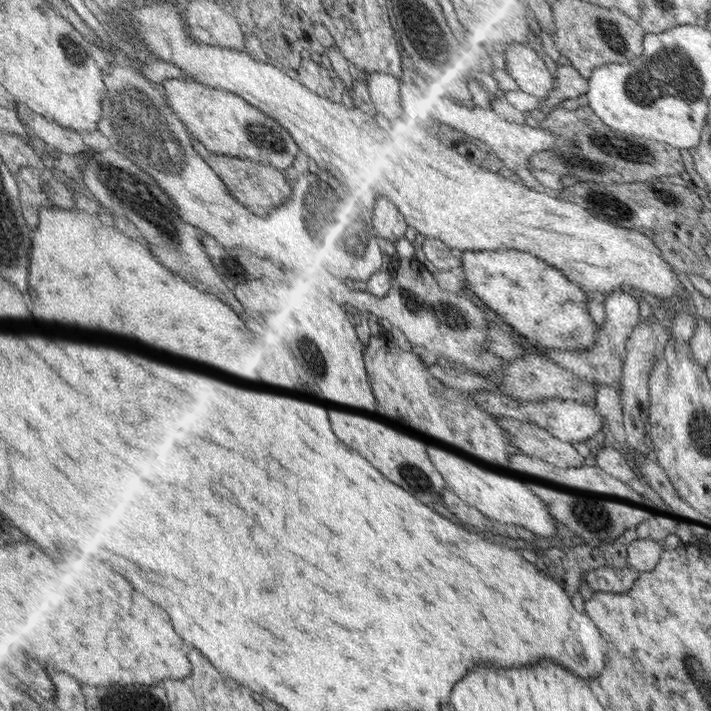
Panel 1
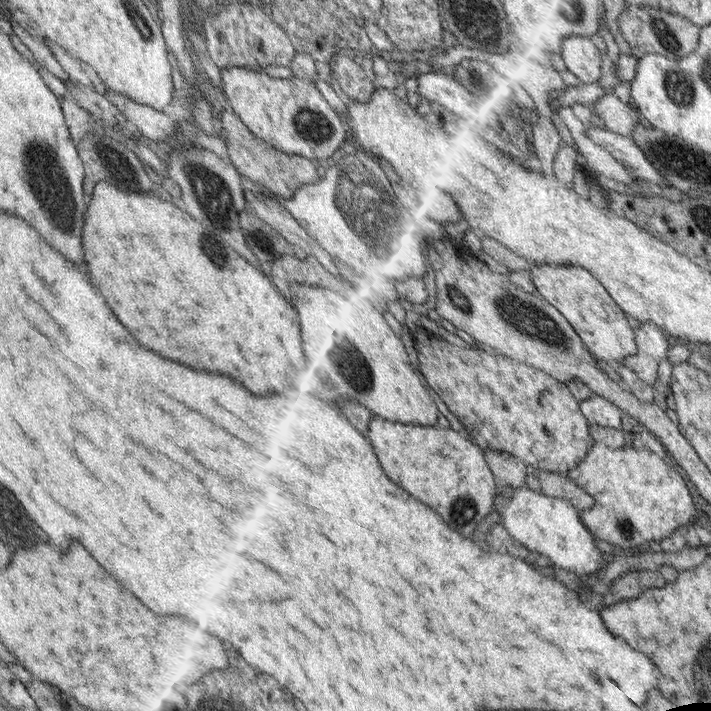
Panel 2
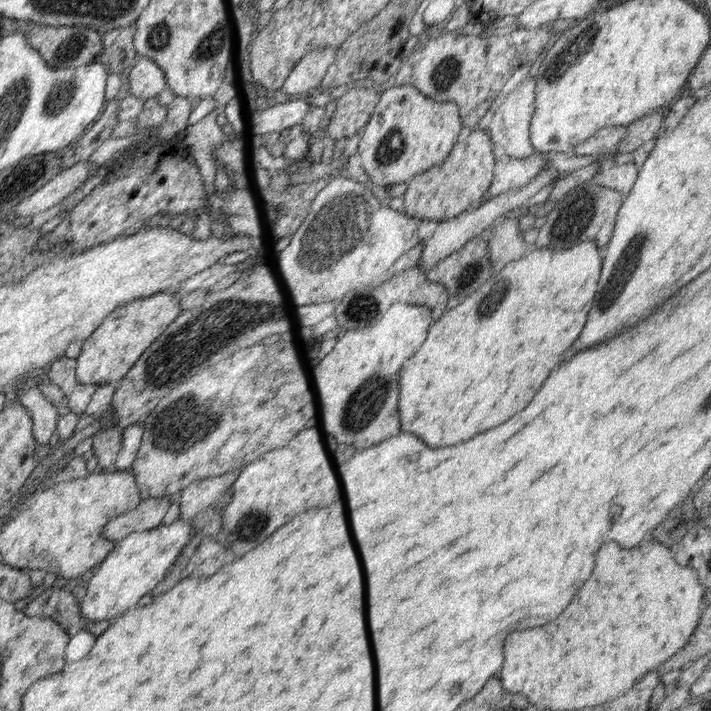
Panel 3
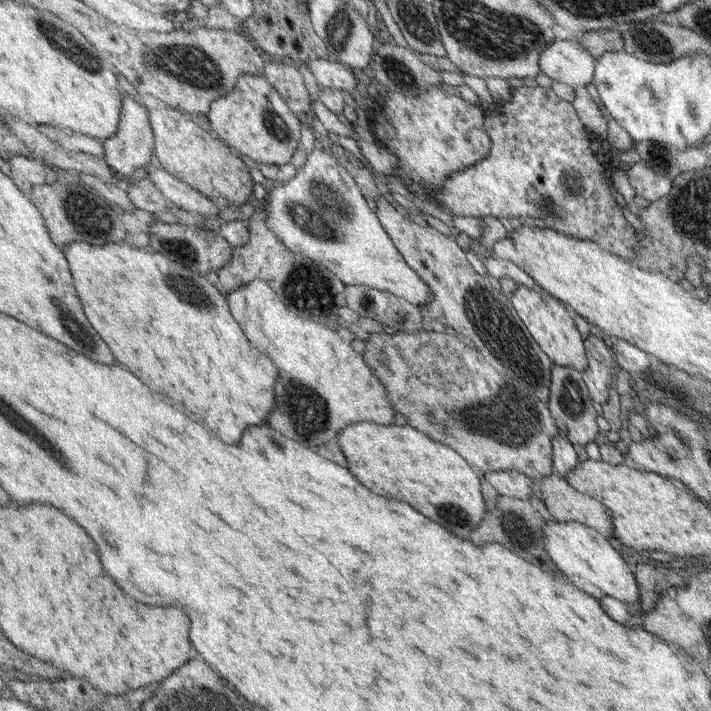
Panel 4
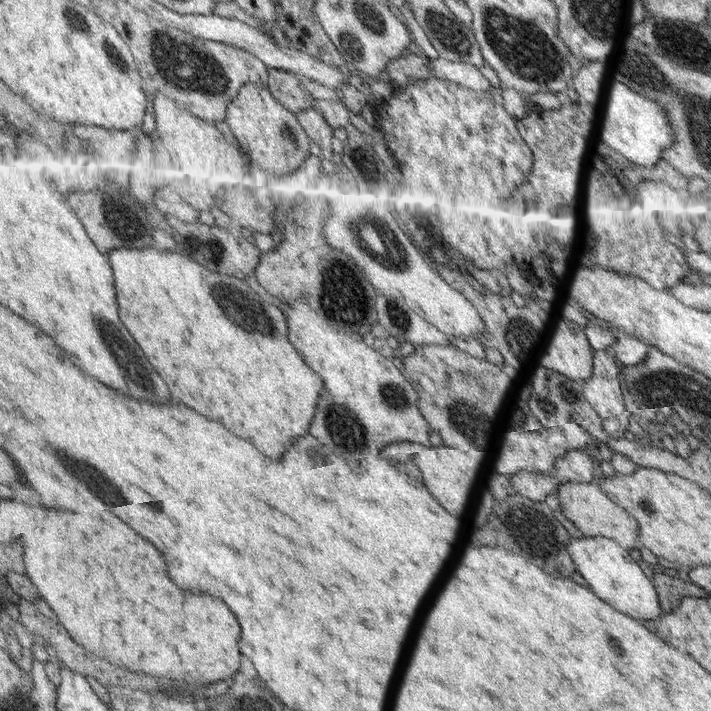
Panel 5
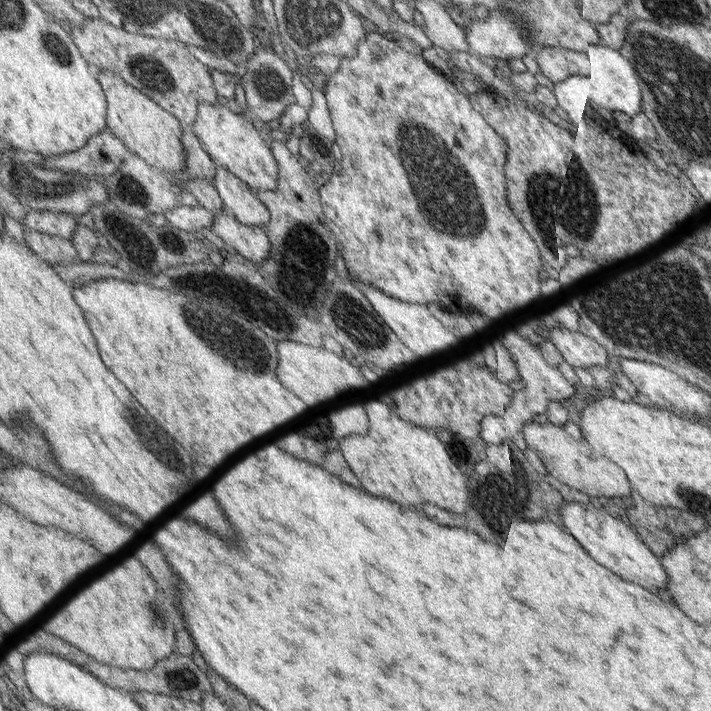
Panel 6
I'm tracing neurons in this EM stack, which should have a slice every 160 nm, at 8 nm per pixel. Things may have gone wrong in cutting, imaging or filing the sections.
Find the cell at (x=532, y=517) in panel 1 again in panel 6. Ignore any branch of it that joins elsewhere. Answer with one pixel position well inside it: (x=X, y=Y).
(x=611, y=541)

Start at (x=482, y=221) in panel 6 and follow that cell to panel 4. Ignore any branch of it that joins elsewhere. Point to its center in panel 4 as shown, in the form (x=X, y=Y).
(x=432, y=136)

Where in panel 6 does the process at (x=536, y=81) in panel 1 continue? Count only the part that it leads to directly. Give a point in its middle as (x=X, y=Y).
(x=555, y=63)

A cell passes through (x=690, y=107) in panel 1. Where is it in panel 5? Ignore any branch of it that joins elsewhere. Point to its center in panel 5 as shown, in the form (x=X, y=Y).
(x=637, y=129)

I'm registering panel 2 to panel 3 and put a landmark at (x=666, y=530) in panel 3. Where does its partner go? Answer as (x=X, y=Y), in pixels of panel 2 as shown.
(x=8, y=506)

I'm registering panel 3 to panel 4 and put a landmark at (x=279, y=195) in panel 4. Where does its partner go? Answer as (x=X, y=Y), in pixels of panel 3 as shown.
(x=398, y=206)

